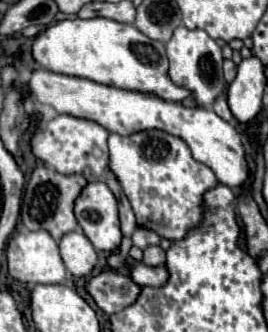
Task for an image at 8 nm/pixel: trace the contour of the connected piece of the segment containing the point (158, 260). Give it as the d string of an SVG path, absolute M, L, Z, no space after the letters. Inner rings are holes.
M147 246L143 250L143 262L147 266L161 266L161 264L165 264L165 250L161 246Z

